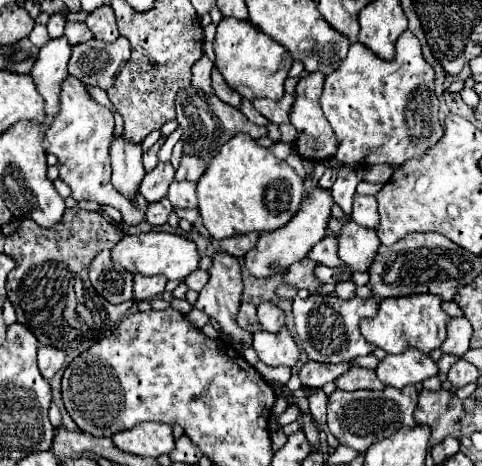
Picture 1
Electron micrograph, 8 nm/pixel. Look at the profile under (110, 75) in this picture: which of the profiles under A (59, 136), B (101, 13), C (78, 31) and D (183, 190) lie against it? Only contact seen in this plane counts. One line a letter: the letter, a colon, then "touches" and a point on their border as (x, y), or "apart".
A: touches (77, 79)
B: touches (106, 41)
C: touches (83, 42)
D: apart

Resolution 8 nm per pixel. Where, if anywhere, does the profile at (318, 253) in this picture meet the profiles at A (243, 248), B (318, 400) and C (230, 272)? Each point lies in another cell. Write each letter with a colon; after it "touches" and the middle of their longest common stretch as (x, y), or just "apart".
A: apart
B: apart
C: apart

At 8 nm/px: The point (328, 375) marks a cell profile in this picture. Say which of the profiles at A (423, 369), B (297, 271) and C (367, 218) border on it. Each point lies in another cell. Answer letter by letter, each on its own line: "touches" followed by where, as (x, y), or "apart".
A: apart
B: apart
C: apart

